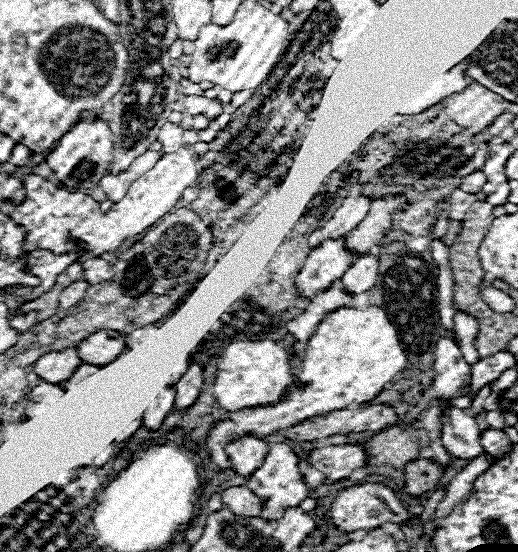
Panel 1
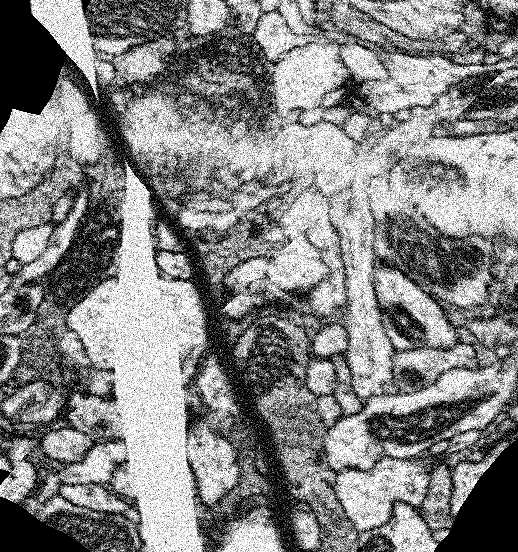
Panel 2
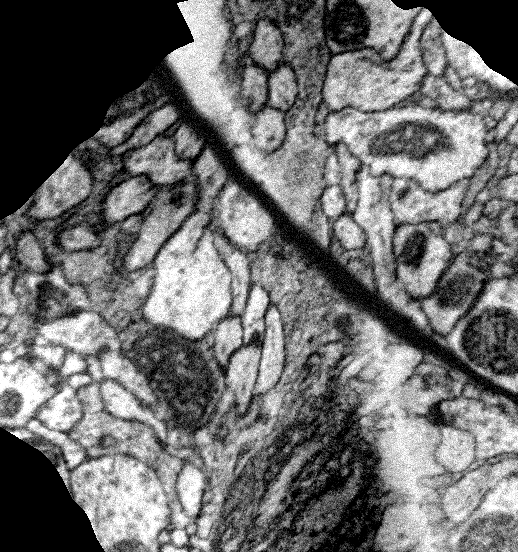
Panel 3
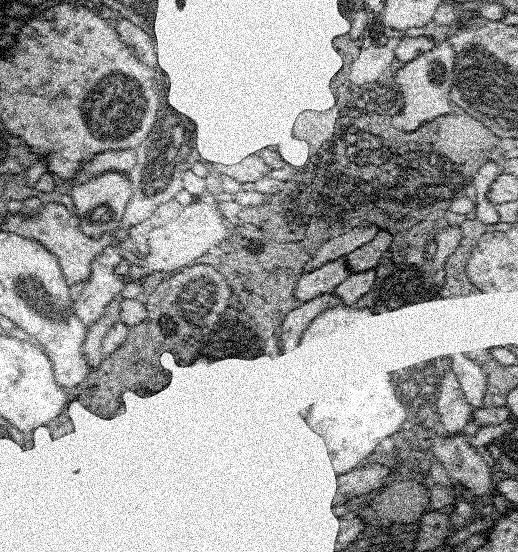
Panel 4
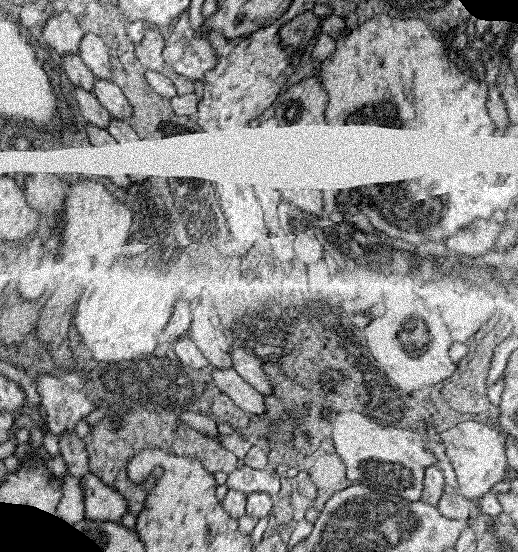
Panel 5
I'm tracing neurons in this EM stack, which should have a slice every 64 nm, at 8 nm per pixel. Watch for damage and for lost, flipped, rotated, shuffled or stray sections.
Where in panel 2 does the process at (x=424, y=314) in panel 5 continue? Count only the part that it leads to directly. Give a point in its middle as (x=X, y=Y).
(x=303, y=75)

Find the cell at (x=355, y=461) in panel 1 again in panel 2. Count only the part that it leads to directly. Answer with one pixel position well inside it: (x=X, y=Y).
(x=65, y=445)

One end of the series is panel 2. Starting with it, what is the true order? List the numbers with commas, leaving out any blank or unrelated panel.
2, 3, 4, 1, 5

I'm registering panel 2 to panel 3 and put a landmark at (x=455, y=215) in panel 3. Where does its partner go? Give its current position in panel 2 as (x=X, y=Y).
(x=469, y=344)

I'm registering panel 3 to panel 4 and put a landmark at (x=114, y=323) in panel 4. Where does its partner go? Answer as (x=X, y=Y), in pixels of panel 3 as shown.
(x=339, y=177)

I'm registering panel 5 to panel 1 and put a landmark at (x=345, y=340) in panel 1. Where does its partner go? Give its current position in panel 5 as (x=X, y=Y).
(x=142, y=302)

